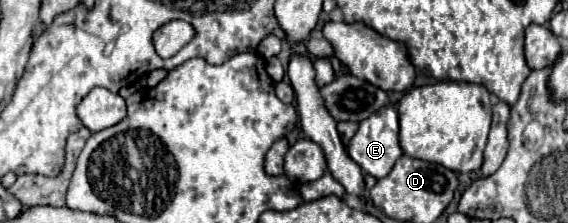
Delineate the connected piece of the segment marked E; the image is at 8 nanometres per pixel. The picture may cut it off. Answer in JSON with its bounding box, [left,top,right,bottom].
[348,107,402,177]

